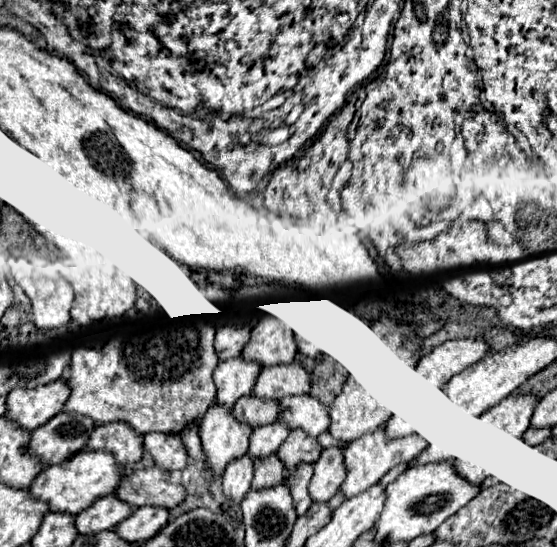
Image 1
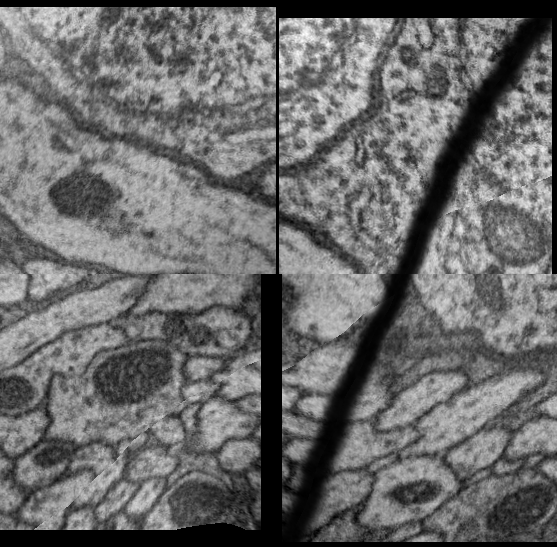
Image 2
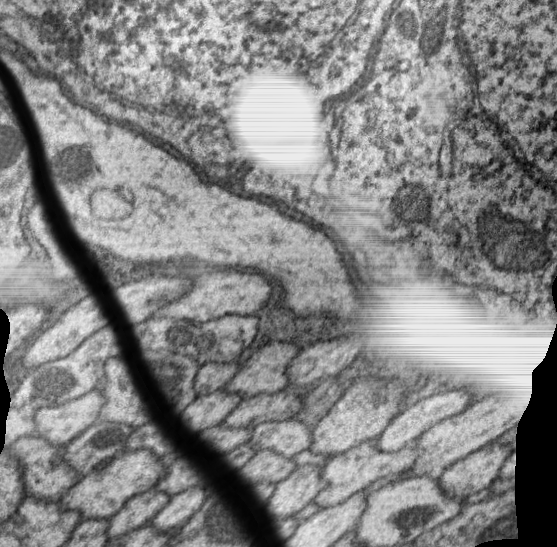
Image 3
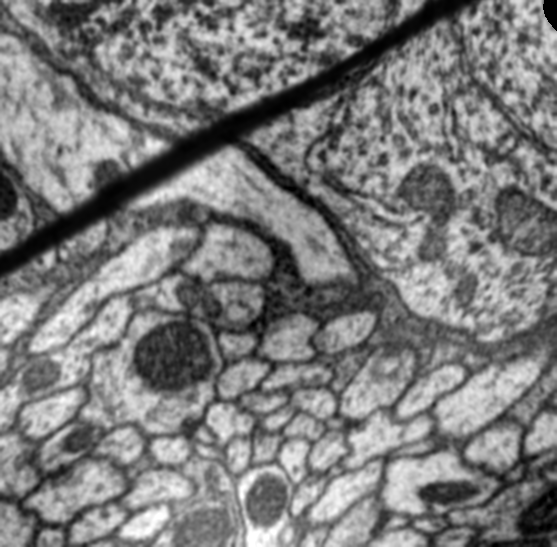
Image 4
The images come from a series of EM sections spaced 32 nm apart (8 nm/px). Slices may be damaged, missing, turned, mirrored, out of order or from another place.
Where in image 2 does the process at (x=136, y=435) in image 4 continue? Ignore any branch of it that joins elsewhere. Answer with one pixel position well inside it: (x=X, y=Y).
(x=97, y=456)

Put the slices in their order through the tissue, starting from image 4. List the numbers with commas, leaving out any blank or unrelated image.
4, 3, 1, 2

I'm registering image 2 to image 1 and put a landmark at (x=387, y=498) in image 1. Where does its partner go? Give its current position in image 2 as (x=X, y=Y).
(x=378, y=481)

